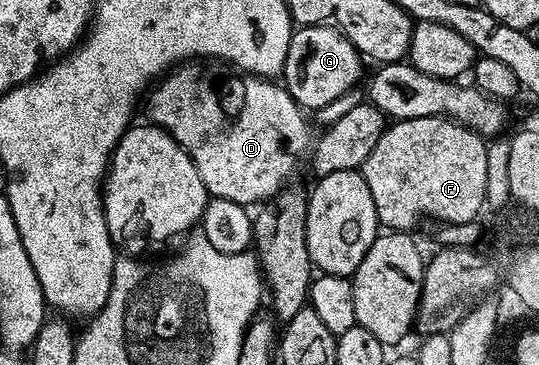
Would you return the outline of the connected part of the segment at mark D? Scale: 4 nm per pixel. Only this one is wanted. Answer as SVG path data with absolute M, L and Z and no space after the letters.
M190 60L168 71L148 91L147 102L148 98L148 121L165 130L185 149L199 172L199 180L203 180L206 195L246 208L279 193L313 142L314 127L311 122L309 127L306 111L289 95L284 85L255 74L238 72L213 60Z

